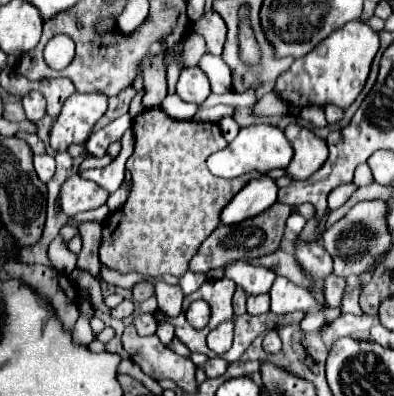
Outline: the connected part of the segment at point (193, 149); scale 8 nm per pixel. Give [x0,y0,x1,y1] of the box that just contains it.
[99,107,261,277]

